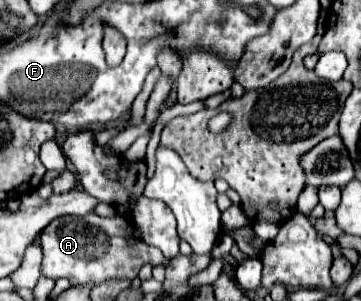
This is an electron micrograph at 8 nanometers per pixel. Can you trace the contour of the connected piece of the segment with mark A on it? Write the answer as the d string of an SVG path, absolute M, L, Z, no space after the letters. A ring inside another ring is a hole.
M97 214L87 216L61 216L53 220L41 232L41 248L43 248L43 264L41 272L47 278L69 278L75 284L101 284L109 278L135 278L145 262L151 266L163 264L167 266L167 258L153 248L143 244L133 236L133 228L123 216L101 218Z

